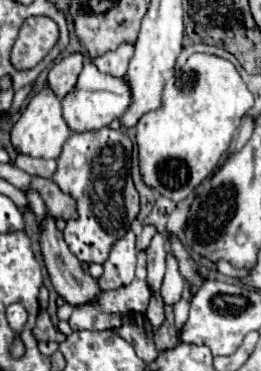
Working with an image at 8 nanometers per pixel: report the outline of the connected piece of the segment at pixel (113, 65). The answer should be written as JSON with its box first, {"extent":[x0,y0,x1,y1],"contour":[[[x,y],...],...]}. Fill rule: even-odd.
{"extent":[94,43,134,77],"contour":[[[124,43],[116,51],[110,51],[110,53],[102,55],[102,57],[96,57],[94,65],[98,67],[100,73],[124,77],[126,71],[128,71],[128,61],[132,59],[132,53],[134,53],[134,47]]]}

